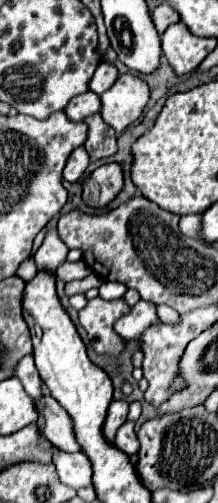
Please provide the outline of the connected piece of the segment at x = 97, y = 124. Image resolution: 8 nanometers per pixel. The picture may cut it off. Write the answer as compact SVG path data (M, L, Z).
M92 114L84 120L88 124L88 140L84 142L84 148L92 160L108 158L116 154L116 132L104 124L100 114Z

